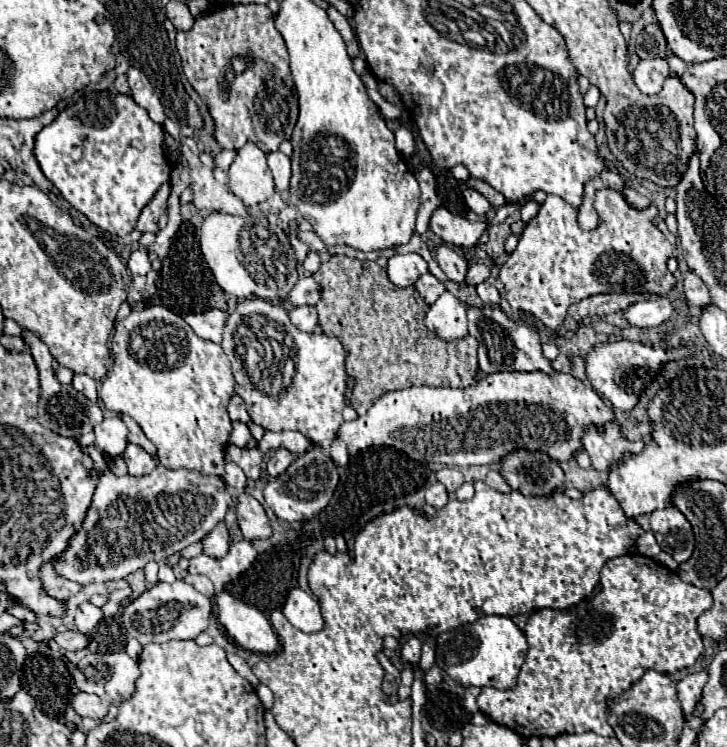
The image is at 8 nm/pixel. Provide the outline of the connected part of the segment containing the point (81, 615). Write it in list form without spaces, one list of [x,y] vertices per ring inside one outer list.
[[[91,602],[79,604],[79,608],[77,608],[77,612],[75,612],[75,624],[77,624],[77,628],[79,628],[83,634],[87,634],[89,630],[93,630],[93,628],[99,624],[101,618],[103,618],[101,608],[93,606]]]

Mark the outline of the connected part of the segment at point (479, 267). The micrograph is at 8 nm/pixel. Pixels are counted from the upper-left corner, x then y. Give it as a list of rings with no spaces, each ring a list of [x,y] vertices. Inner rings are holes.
[[[475,264],[475,266],[469,268],[465,280],[467,280],[467,284],[477,286],[477,284],[485,282],[485,280],[489,278],[489,274],[491,274],[491,268],[489,268],[489,266],[485,266],[485,264]]]

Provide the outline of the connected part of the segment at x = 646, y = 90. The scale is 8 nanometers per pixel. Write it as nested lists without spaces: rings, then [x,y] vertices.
[[[653,58],[653,60],[639,60],[635,70],[633,70],[633,78],[637,88],[643,94],[657,94],[665,82],[665,78],[669,76],[669,66],[667,60],[663,58]]]

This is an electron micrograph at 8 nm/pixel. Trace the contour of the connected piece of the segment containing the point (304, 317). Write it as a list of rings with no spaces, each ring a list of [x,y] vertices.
[[[297,306],[289,310],[291,322],[301,330],[301,332],[313,332],[317,326],[317,312],[313,306]]]

